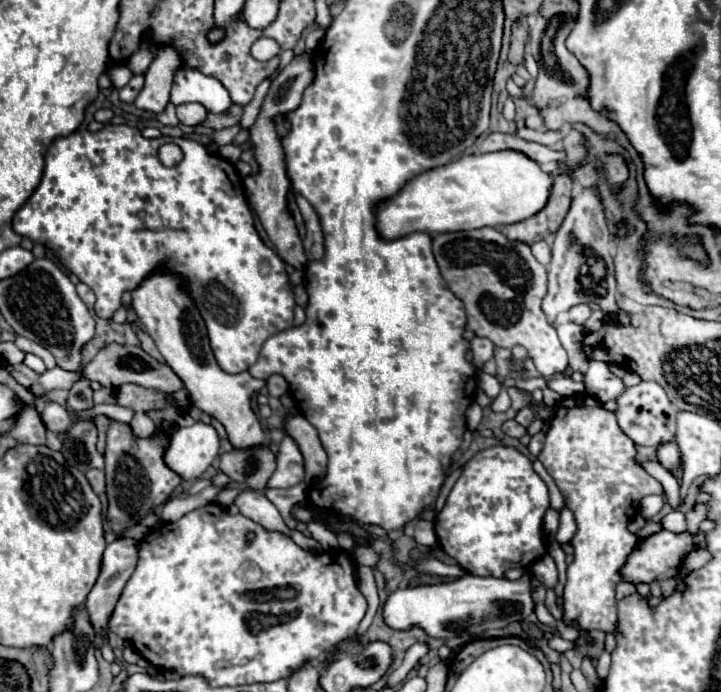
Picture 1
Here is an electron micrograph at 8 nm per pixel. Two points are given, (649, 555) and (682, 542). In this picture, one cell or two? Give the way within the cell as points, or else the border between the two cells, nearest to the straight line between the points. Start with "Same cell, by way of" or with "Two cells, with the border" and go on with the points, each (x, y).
Same cell, by way of (665, 551)

